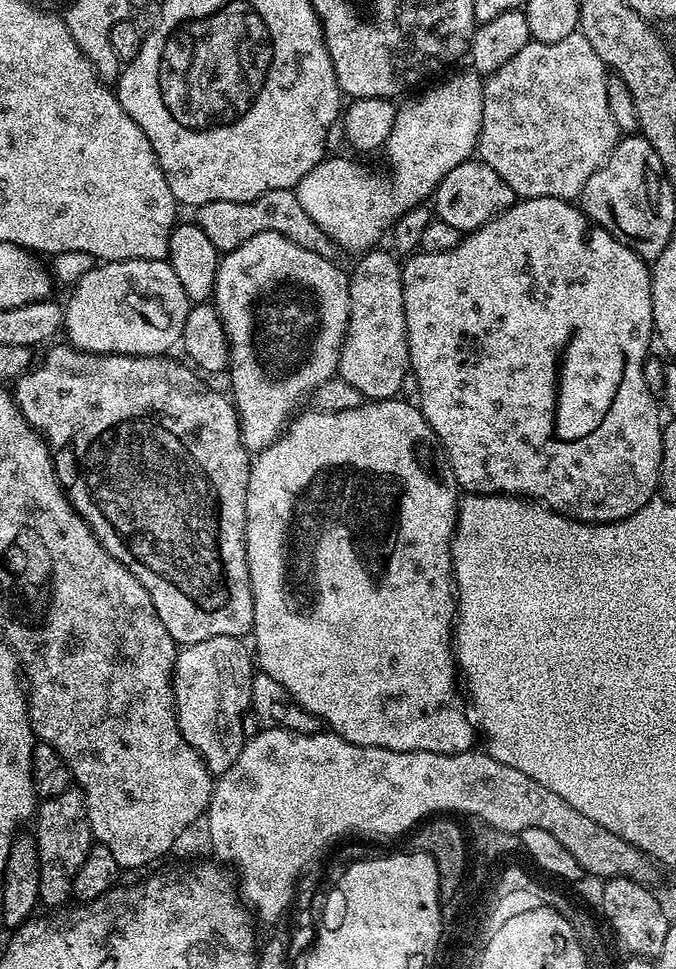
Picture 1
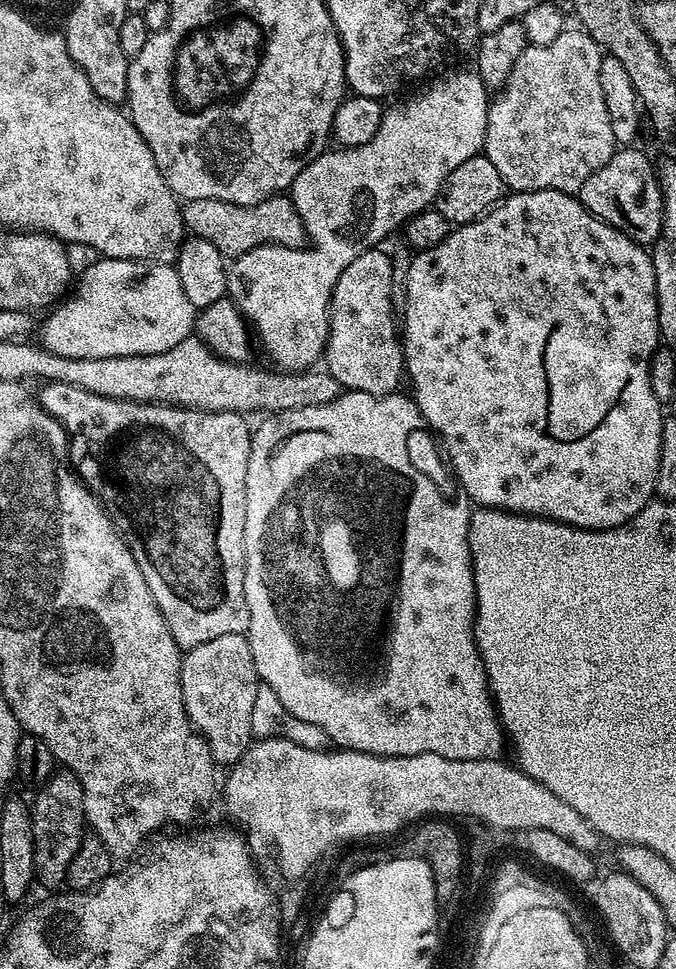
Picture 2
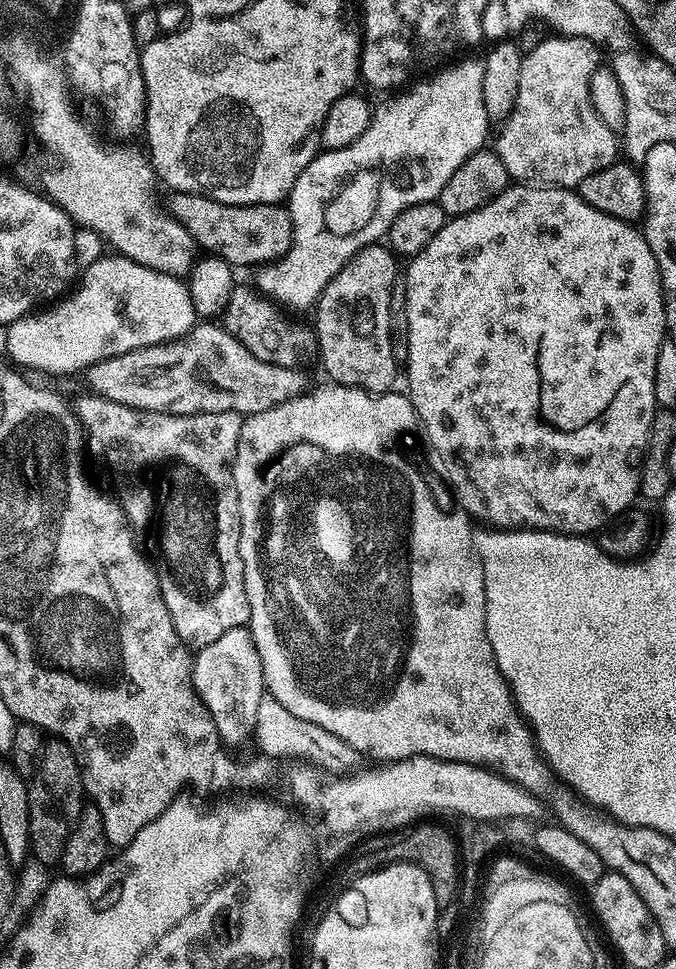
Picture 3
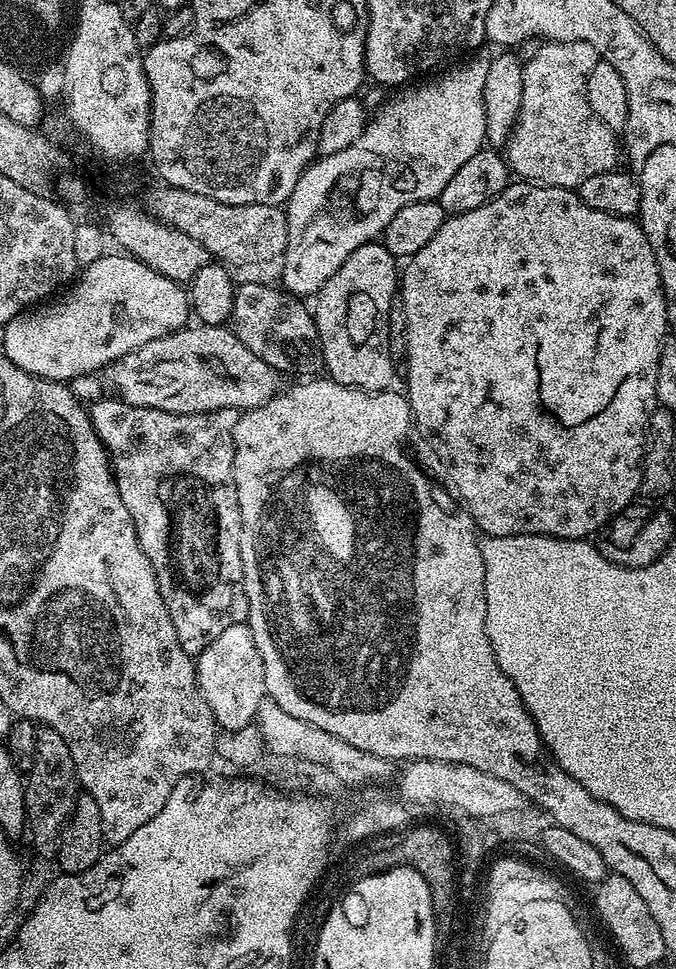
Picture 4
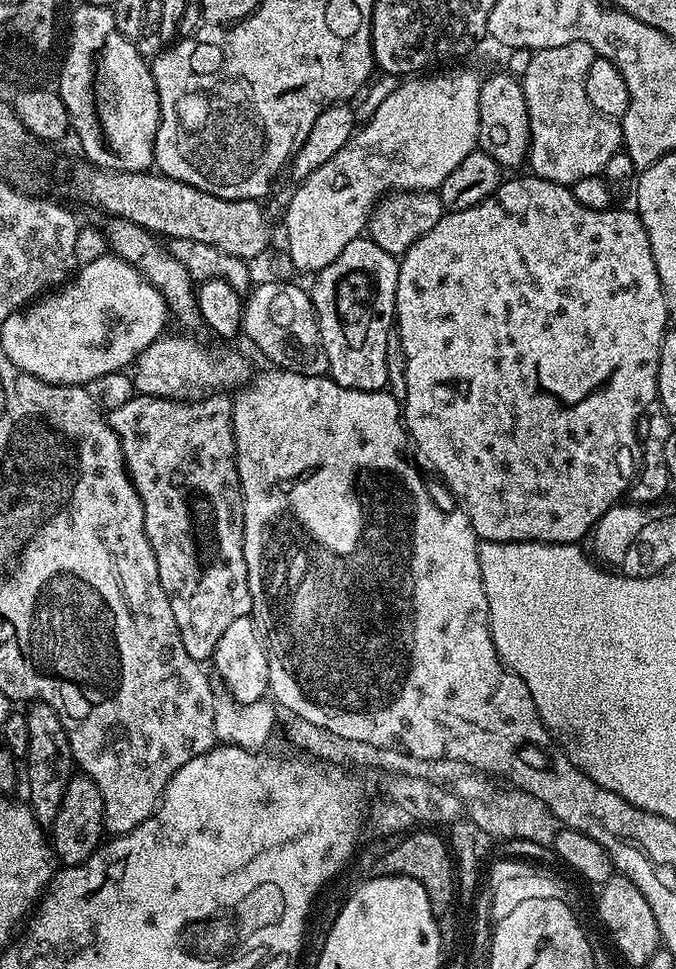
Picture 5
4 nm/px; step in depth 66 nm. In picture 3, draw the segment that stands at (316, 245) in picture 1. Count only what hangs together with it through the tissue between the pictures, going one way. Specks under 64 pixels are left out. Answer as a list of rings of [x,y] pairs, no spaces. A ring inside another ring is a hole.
[[[172,192],[170,198],[173,218],[186,226],[186,234],[194,238],[197,249],[222,258],[237,269],[247,264],[263,266],[279,260],[291,248],[294,230],[291,214],[283,203],[227,204],[193,192]]]

